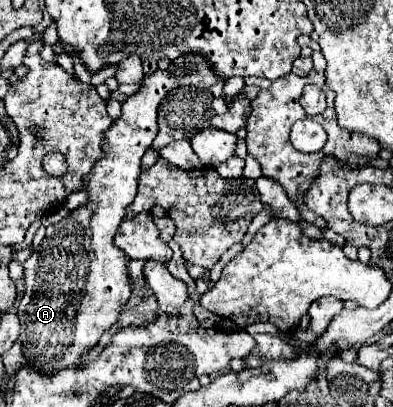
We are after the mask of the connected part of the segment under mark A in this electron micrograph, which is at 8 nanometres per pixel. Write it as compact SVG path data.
M185 54L171 62L169 70L157 70L149 76L145 76L143 86L137 94L129 96L127 102L123 102L123 114L115 122L109 132L105 132L105 152L107 156L97 162L97 166L87 174L87 194L89 204L81 206L71 212L71 216L63 218L61 222L47 228L47 234L43 242L33 250L31 258L23 262L25 278L27 278L27 290L19 304L19 320L21 320L21 344L25 356L43 356L47 358L41 362L41 370L45 372L57 372L59 368L65 368L77 358L81 358L87 350L95 348L101 336L119 320L119 308L127 302L131 296L131 282L127 272L127 256L121 248L113 244L113 236L119 228L119 224L125 218L125 208L133 202L137 194L139 174L141 174L141 158L151 148L151 142L157 136L157 106L165 98L165 94L171 88L179 88L185 84L197 86L197 88L211 88L217 82L217 74L209 72L209 64L205 64L205 58L195 54Z

